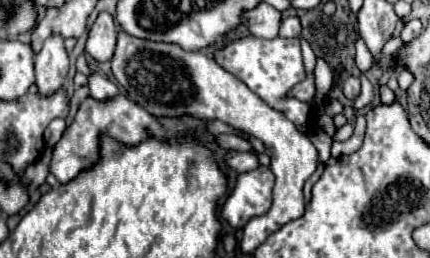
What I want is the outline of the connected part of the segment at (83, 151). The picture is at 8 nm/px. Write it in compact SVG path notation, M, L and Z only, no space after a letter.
M116 95L110 103L98 103L92 97L88 97L72 125L66 129L66 133L62 135L62 139L56 143L54 147L54 155L52 155L52 163L50 163L50 173L60 181L60 183L70 183L70 179L78 177L82 171L94 167L94 163L98 163L98 151L100 151L100 137L112 137L118 143L126 145L126 147L134 147L138 143L142 143L148 137L156 137L156 139L164 139L166 137L166 129L140 105L136 105L134 101L130 101L124 95Z

